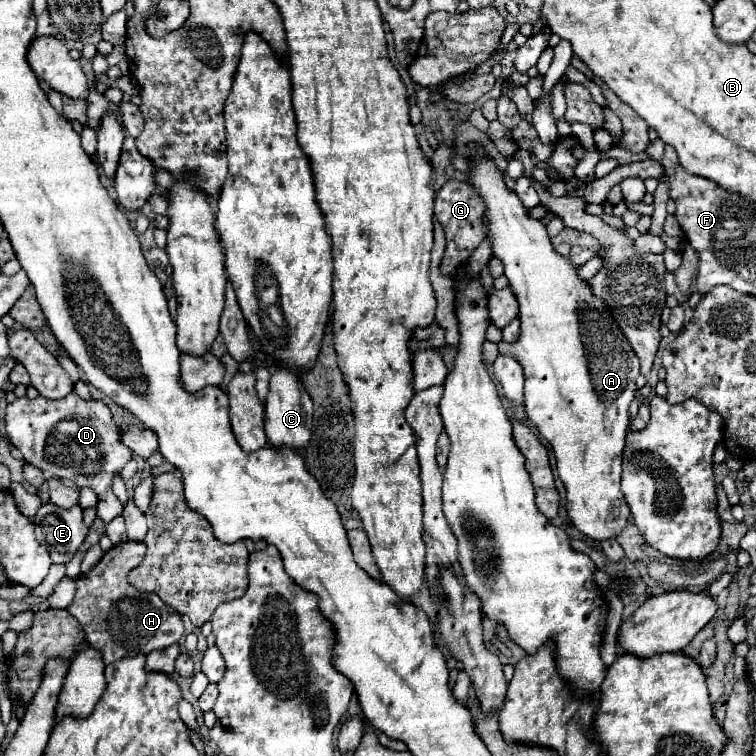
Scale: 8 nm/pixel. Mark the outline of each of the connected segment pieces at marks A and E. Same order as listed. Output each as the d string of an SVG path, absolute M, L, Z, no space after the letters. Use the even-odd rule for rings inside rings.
M474 155L472 165L474 169L470 173L470 183L488 207L486 223L494 257L504 263L504 275L508 277L510 287L520 303L520 339L516 343L498 343L500 355L508 353L522 361L526 375L526 413L554 449L556 469L566 487L566 511L572 525L596 543L614 539L624 531L630 519L628 503L620 491L620 465L630 423L628 407L636 395L636 377L640 373L638 357L632 353L632 347L620 333L620 327L612 321L608 309L604 309L604 303L594 297L586 281L578 279L576 267L570 263L570 259L552 249L544 223L528 217L528 211L520 205L516 193L506 189L502 179L504 173L482 155Z
M44 503L36 513L36 539L48 549L54 563L70 563L74 553L84 545L88 527L82 519L82 507L56 509L52 503Z

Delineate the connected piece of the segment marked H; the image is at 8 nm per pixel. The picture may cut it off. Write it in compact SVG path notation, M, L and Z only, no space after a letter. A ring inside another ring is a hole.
M126 541L104 553L100 563L78 577L76 595L66 611L78 619L86 631L88 645L104 653L106 665L134 655L134 645L138 653L146 655L154 649L166 649L172 643L178 643L184 635L184 625L180 615L168 607L156 593L140 591L128 585L128 573L144 561L146 545ZM138 641L138 643L136 643Z

